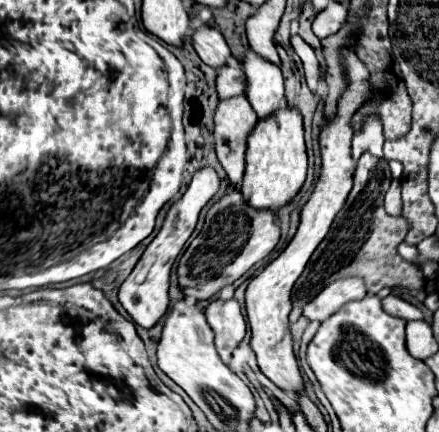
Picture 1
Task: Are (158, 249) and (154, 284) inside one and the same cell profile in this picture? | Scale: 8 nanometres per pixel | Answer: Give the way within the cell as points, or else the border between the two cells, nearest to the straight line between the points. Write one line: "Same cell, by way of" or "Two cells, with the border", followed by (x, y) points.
Same cell, by way of (158, 267)

